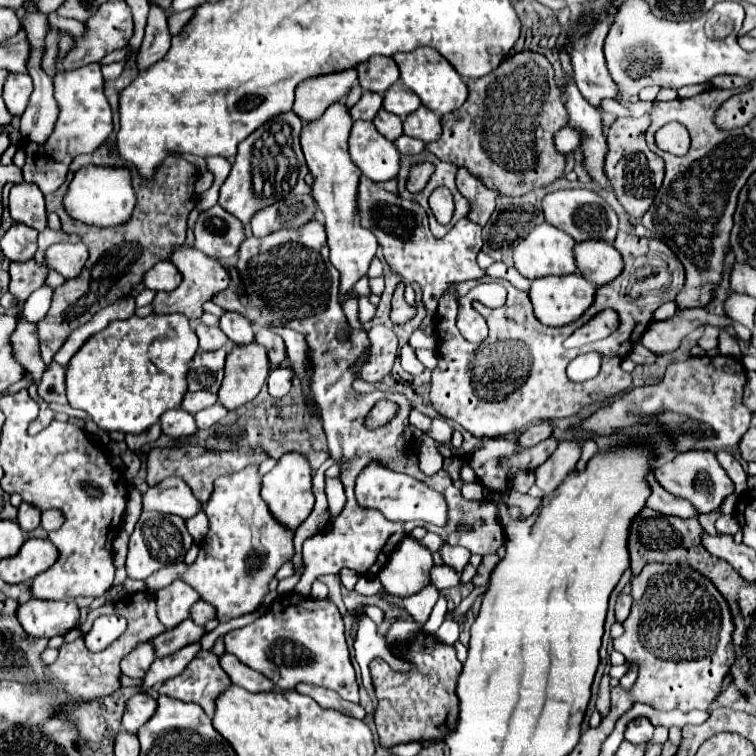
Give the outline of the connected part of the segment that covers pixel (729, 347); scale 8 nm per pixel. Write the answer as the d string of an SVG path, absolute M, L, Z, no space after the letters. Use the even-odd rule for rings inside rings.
M726 332L720 334L720 352L722 352L722 354L728 354L728 356L736 356L736 358L740 358L738 342L736 342L734 338L730 338Z

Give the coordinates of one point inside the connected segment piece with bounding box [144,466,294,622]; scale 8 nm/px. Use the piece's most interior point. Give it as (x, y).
(245, 546)

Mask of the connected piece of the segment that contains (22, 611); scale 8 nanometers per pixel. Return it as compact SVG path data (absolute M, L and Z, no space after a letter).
M30 598L28 602L20 604L16 610L16 616L22 624L22 628L30 636L38 638L52 638L62 636L78 626L78 606L74 600L36 600Z

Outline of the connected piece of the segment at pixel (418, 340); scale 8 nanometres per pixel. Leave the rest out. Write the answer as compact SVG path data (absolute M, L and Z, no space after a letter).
M416 330L412 336L410 336L410 346L412 348L429 348L433 350L437 350L439 345L438 339L433 335L426 336L426 334L422 334L420 330Z

